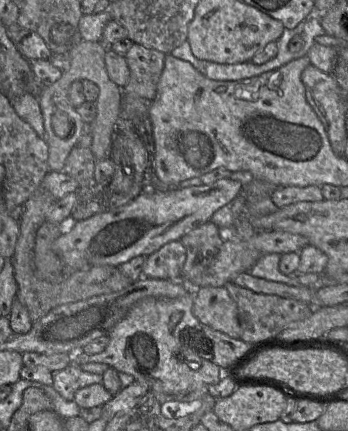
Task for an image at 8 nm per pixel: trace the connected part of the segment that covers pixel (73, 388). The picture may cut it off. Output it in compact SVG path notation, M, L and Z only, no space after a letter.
M70 363L60 371L52 372L53 388L66 400L73 401L77 390L93 383L103 384L103 376L85 372L80 365Z

